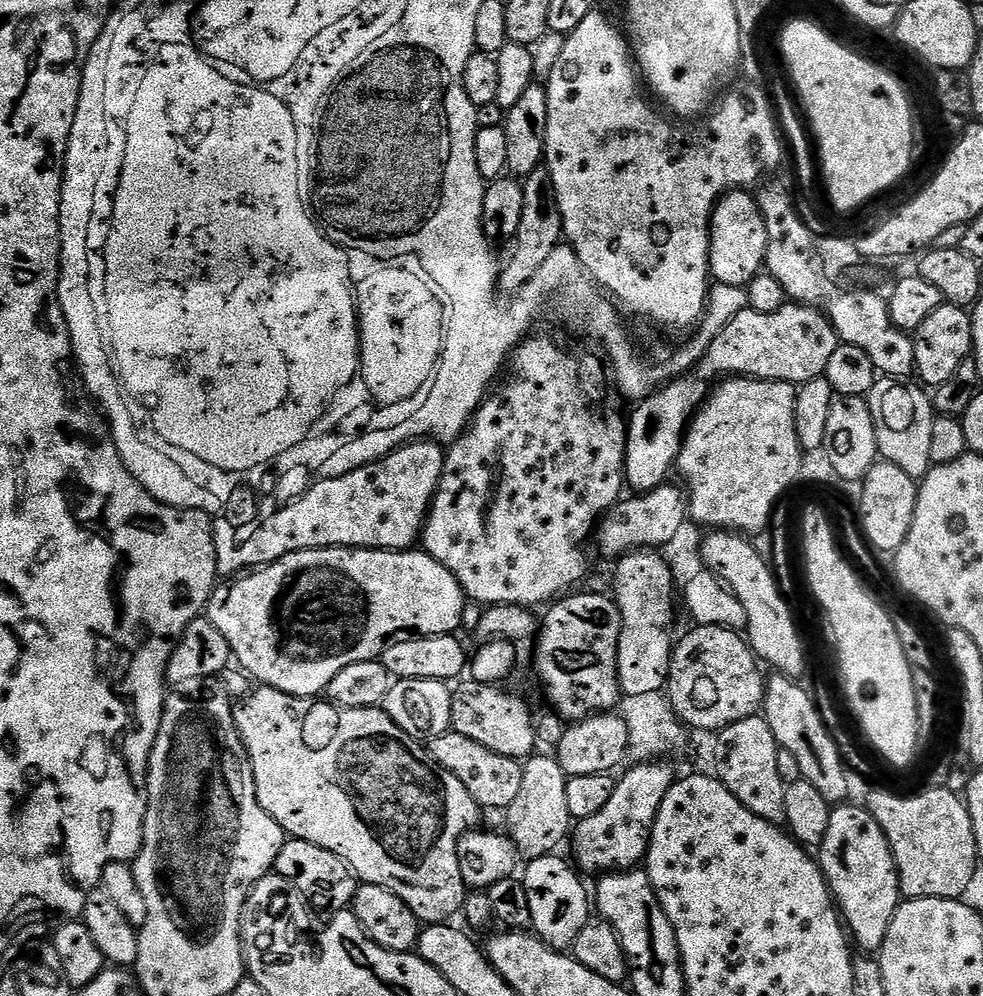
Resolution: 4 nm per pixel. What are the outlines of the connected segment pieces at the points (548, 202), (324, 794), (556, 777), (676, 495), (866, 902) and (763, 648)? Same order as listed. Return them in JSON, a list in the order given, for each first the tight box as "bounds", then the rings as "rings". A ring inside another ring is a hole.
[{"bounds":[499,167,564,294],"rings":[[[547,167],[536,168],[528,176],[523,177],[524,193],[522,194],[522,222],[518,222],[518,234],[511,241],[512,257],[503,261],[500,269],[499,291],[504,294],[519,294],[529,287],[532,279],[542,270],[542,262],[554,254],[554,250],[561,247],[562,237],[564,236],[564,223],[562,214],[558,210],[558,198],[554,190],[554,182],[550,178]]]},{"bounds":[234,686,482,925],"rings":[[[256,686],[253,689],[253,692],[241,704],[235,705],[234,711],[236,729],[240,735],[240,741],[244,744],[244,749],[248,751],[248,764],[252,768],[256,797],[262,810],[266,810],[266,814],[270,814],[270,818],[274,818],[274,822],[278,822],[278,826],[282,826],[282,830],[291,839],[314,842],[314,846],[322,846],[322,850],[330,850],[338,854],[338,858],[342,858],[342,862],[348,864],[348,869],[355,874],[357,881],[382,886],[398,894],[398,898],[402,898],[402,902],[406,902],[406,906],[410,906],[410,910],[414,910],[416,917],[425,925],[451,921],[452,915],[456,916],[461,911],[466,893],[466,885],[456,854],[458,842],[467,832],[473,831],[479,825],[476,823],[482,815],[480,804],[474,802],[474,798],[470,798],[470,790],[466,790],[466,786],[462,786],[462,782],[458,782],[454,774],[442,770],[442,766],[435,764],[427,747],[417,737],[403,732],[385,714],[383,707],[341,708],[331,702],[316,704],[320,702],[313,702],[302,696],[291,696],[277,688]]]},{"bounds":[506,754,573,861],"rings":[[[533,754],[523,761],[522,786],[514,797],[514,802],[506,809],[508,816],[507,835],[516,848],[517,853],[525,861],[539,856],[546,856],[557,851],[560,843],[565,843],[573,823],[570,806],[566,806],[566,786],[568,777],[564,775],[562,766],[555,755],[540,756]]]},{"bounds":[596,482,687,560],"rings":[[[665,482],[653,491],[617,501],[597,523],[596,538],[600,540],[601,552],[610,560],[616,560],[628,552],[656,550],[665,546],[687,518],[687,503],[683,489],[679,485],[672,485],[672,482]]]},{"bounds":[818,802,901,954],"rings":[[[853,802],[837,804],[829,811],[826,834],[818,845],[818,863],[820,873],[828,883],[828,890],[832,893],[832,899],[851,939],[860,948],[865,948],[865,953],[872,954],[879,949],[884,941],[884,934],[888,929],[888,920],[896,912],[901,903],[900,886],[896,879],[896,863],[892,860],[892,851],[884,831],[878,826],[878,822],[872,817],[867,807],[860,808]]]},{"bounds":[699,530,806,678],"rings":[[[712,530],[707,535],[708,537],[705,535],[699,545],[703,567],[718,570],[723,583],[731,589],[733,595],[741,600],[748,619],[746,639],[751,644],[753,652],[765,665],[768,663],[770,667],[776,668],[772,670],[779,675],[790,678],[797,674],[797,669],[806,666],[806,660],[800,655],[796,645],[797,626],[793,609],[785,593],[783,591],[780,593],[780,588],[776,585],[777,577],[769,561],[764,561],[756,553],[755,546],[748,541],[751,539],[743,535],[723,530]]]}]

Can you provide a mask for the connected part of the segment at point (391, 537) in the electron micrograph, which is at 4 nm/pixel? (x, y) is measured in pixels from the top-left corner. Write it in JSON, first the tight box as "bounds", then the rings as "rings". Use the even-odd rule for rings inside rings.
{"bounds":[212,438,445,576],"rings":[[[431,438],[413,440],[412,443],[404,444],[398,450],[386,454],[386,458],[371,461],[370,466],[362,466],[362,470],[342,474],[342,478],[316,481],[301,496],[287,501],[265,520],[240,524],[235,528],[230,521],[217,519],[212,526],[215,571],[224,576],[231,572],[244,574],[249,570],[262,568],[265,564],[273,564],[278,558],[291,552],[311,548],[385,548],[388,552],[409,551],[415,545],[412,543],[421,539],[428,510],[440,488],[445,455],[445,449]]]}

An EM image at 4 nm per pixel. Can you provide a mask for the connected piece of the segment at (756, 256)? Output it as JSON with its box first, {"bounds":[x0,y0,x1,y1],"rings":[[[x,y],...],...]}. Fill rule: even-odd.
{"bounds":[708,190,766,288],"rings":[[[729,190],[721,196],[712,210],[712,226],[708,230],[708,271],[718,284],[744,288],[754,277],[759,276],[766,258],[766,224],[756,205],[755,195],[748,190]]]}

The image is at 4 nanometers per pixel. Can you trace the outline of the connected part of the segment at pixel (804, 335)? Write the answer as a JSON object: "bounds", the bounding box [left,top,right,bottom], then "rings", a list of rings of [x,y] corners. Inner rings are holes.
{"bounds":[702,302,837,386],"rings":[[[788,302],[774,314],[740,312],[710,342],[702,367],[706,375],[715,378],[777,380],[801,386],[823,377],[826,362],[830,362],[830,354],[834,354],[837,343],[831,322],[819,308]]]}

